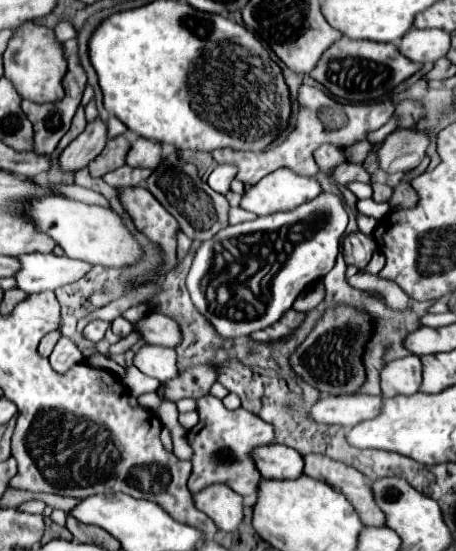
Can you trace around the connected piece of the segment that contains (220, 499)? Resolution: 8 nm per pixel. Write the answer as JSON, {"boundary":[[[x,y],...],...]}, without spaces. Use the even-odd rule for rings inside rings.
{"boundary":[[[213,483],[203,491],[191,493],[199,511],[209,515],[221,531],[235,531],[243,519],[243,497],[223,483]]]}

